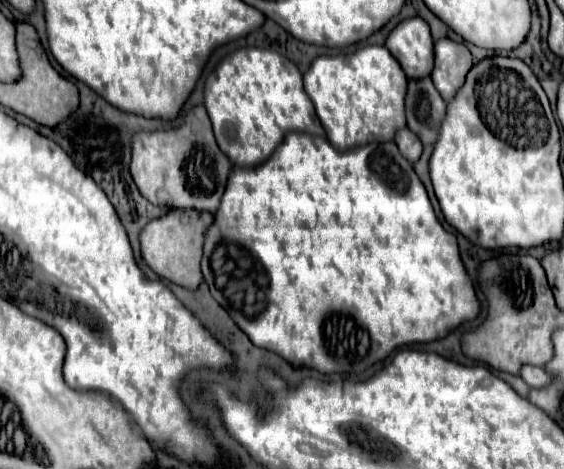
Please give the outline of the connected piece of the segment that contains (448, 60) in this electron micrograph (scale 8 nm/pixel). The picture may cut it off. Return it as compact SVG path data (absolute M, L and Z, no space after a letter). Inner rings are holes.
M447 37L435 41L435 67L431 79L443 99L453 97L453 91L461 87L461 79L465 79L465 71L469 71L471 65L471 53L463 43Z

